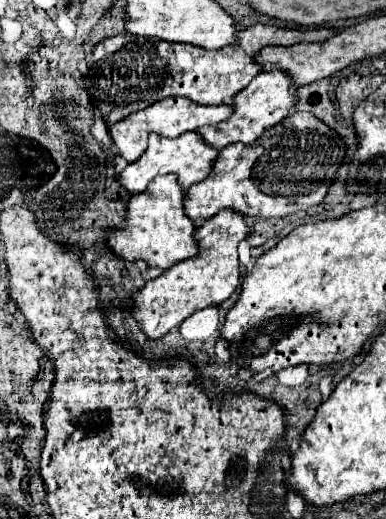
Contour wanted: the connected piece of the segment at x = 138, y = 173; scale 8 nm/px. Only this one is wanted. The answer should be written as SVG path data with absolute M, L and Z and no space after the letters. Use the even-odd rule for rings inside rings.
M185 132L179 138L165 138L161 134L151 134L149 136L149 146L143 152L143 156L135 162L131 162L121 174L119 174L119 182L131 192L131 194L139 194L147 188L147 184L159 176L159 174L177 174L179 176L179 184L183 188L193 186L199 180L205 180L211 174L211 164L215 164L215 154L219 156L217 148L211 148L197 132Z

